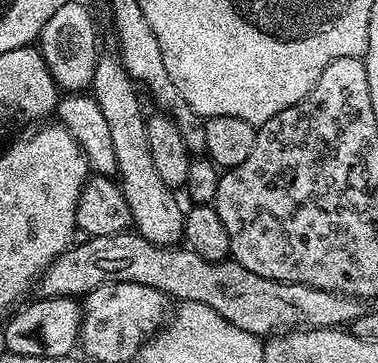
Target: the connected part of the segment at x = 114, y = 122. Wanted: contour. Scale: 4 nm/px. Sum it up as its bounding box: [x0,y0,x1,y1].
[90,55,184,246]

